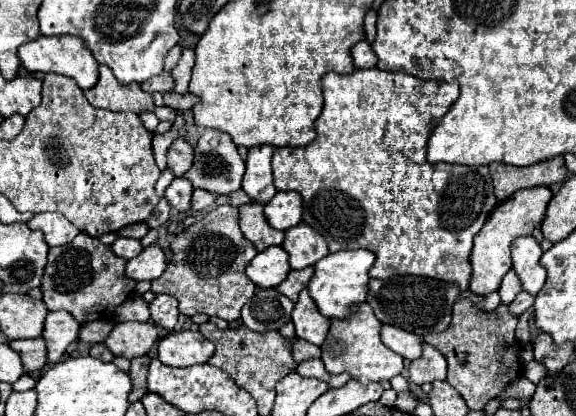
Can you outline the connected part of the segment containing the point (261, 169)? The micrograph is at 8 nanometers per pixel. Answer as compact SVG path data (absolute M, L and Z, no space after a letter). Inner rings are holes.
M254 146L248 150L242 188L254 202L266 204L276 194L272 184L272 154L272 146Z

